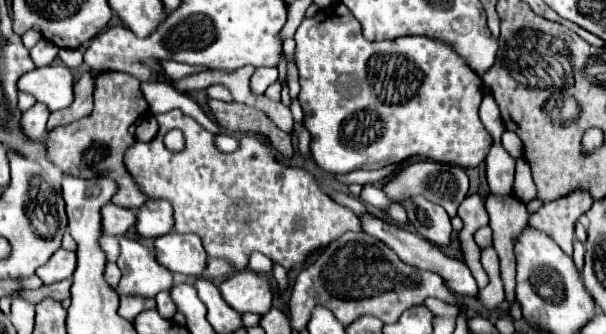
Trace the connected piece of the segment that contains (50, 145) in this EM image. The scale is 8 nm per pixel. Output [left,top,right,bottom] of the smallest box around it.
[45,71,149,209]

